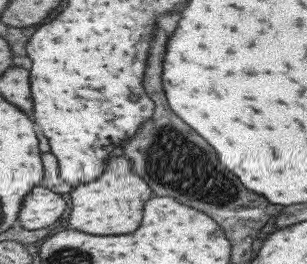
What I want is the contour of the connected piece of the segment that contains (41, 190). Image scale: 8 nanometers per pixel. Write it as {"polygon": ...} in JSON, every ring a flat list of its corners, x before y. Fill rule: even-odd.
{"polygon":[[37,186,36,189,25,199,23,203,22,215,19,224,27,230,37,231,45,229,53,223,57,223,65,215,65,197,58,192,51,191,44,186]]}

